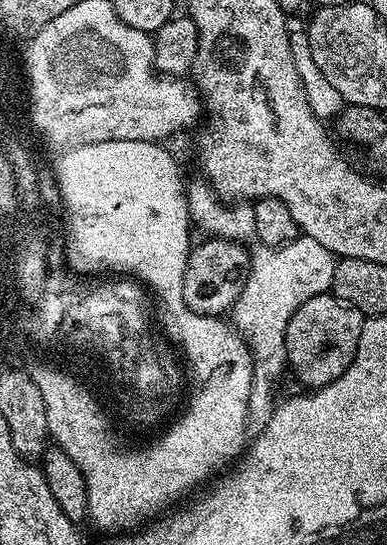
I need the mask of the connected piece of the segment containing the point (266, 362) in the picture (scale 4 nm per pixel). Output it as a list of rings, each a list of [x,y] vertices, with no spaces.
[[[198,180],[193,182],[192,185],[190,182],[185,189],[187,210],[191,216],[192,226],[199,228],[200,225],[207,232],[204,234],[210,235],[212,238],[238,241],[250,247],[245,287],[230,310],[229,317],[242,335],[243,340],[251,348],[251,362],[255,366],[253,367],[253,383],[249,395],[249,403],[251,404],[249,425],[252,430],[258,431],[267,426],[271,411],[277,404],[276,398],[273,399],[271,396],[275,393],[275,380],[282,375],[283,369],[285,373],[285,366],[287,365],[287,324],[289,319],[297,311],[297,307],[301,307],[301,303],[305,303],[310,297],[316,297],[318,293],[326,293],[330,290],[337,258],[334,253],[330,253],[328,249],[321,247],[321,243],[317,243],[317,239],[302,235],[294,237],[289,244],[283,245],[279,249],[270,249],[268,245],[256,243],[255,228],[253,227],[253,204],[246,201],[228,203],[207,184],[206,180]]]

